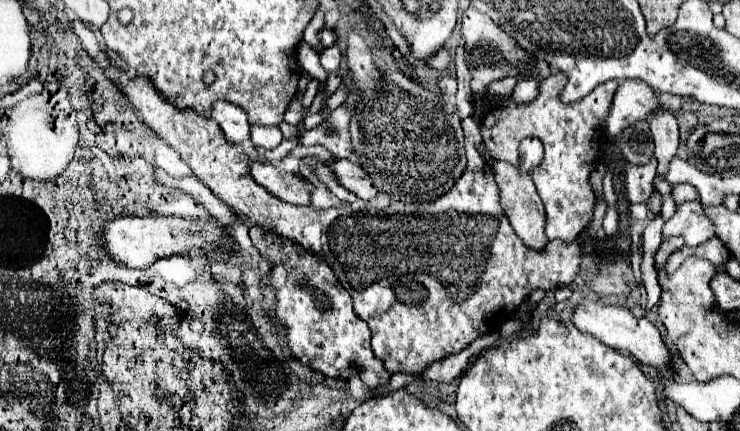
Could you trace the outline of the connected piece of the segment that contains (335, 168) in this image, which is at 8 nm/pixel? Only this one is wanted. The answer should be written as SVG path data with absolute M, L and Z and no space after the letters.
M333 160L333 162L329 162L329 168L335 174L337 182L343 188L347 188L349 192L353 192L355 196L359 196L363 200L369 200L375 196L377 190L371 186L371 178L367 178L365 170L359 168L357 164L353 164L349 160Z

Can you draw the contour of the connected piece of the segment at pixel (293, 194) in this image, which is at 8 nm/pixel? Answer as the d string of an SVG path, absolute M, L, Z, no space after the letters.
M251 162L249 172L251 172L251 178L259 186L263 186L269 194L273 194L275 198L289 202L289 204L295 204L295 206L309 204L307 186L299 176L287 174L271 164L261 164L261 162Z

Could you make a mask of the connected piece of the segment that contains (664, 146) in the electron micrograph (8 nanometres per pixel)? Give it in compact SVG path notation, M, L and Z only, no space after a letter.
M661 106L661 110L653 112L647 122L651 126L651 134L653 134L653 140L655 140L655 156L659 160L657 174L665 176L667 162L675 156L677 146L679 146L677 120L675 120L675 116L673 116L671 110L667 110L665 106Z

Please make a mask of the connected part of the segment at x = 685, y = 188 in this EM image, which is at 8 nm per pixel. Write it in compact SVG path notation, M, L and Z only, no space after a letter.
M679 184L679 186L673 188L673 198L675 198L677 204L685 202L685 200L695 200L697 198L697 190L691 184Z

